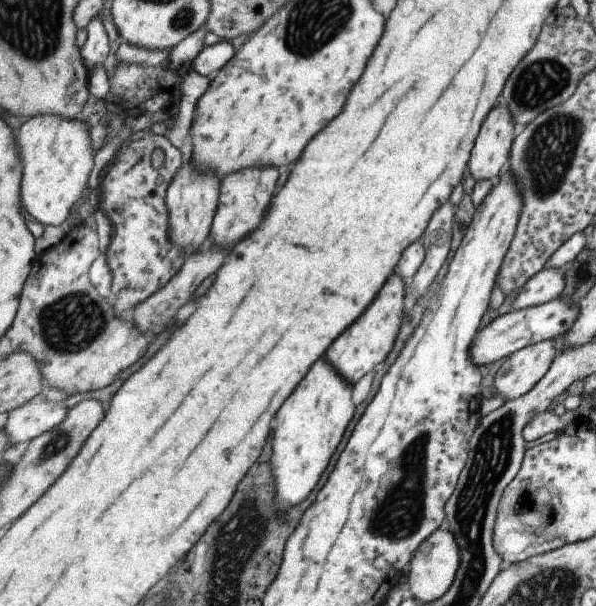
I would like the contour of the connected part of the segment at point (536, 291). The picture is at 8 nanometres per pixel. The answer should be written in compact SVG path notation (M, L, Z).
M561 268L559 270L541 270L518 293L512 303L511 311L539 307L541 304L546 304L560 295L563 286L564 274Z

